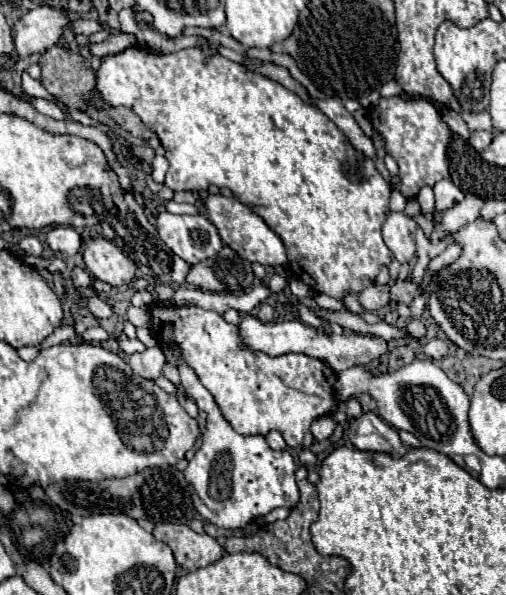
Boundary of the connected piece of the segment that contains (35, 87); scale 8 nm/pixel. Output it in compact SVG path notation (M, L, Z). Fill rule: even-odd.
M22 72L22 88L24 88L24 92L26 92L28 96L46 98L46 100L50 100L50 102L52 102L52 98L50 98L50 94L46 92L46 88L44 88L40 82L36 82L34 78L30 78L30 74L28 74L28 72Z

